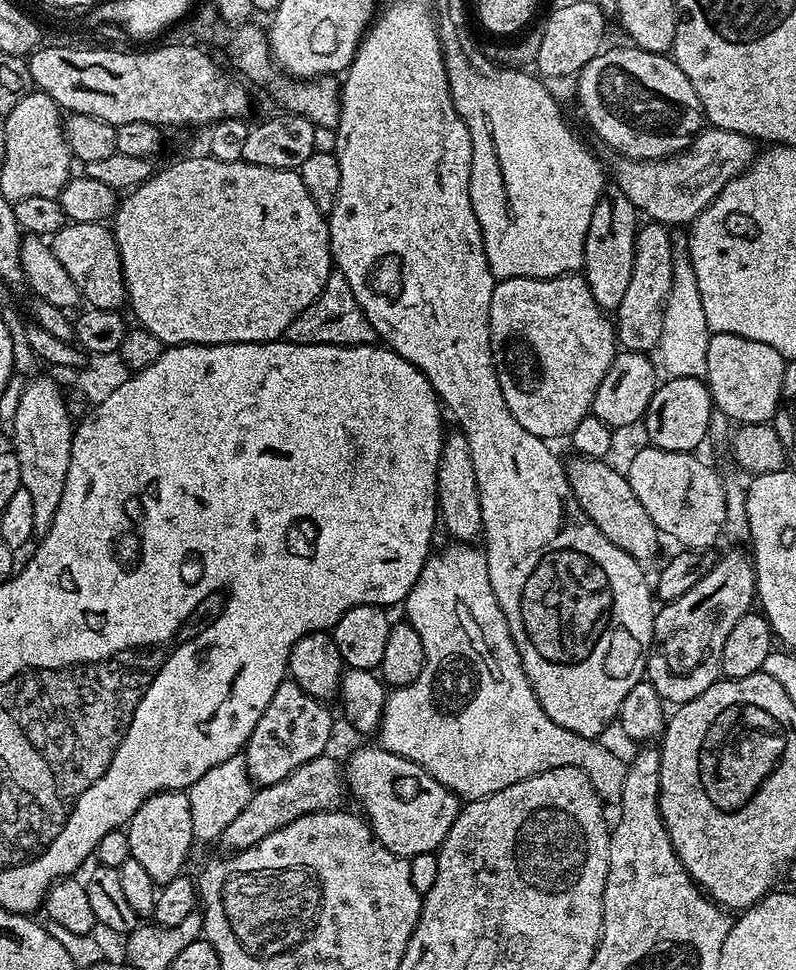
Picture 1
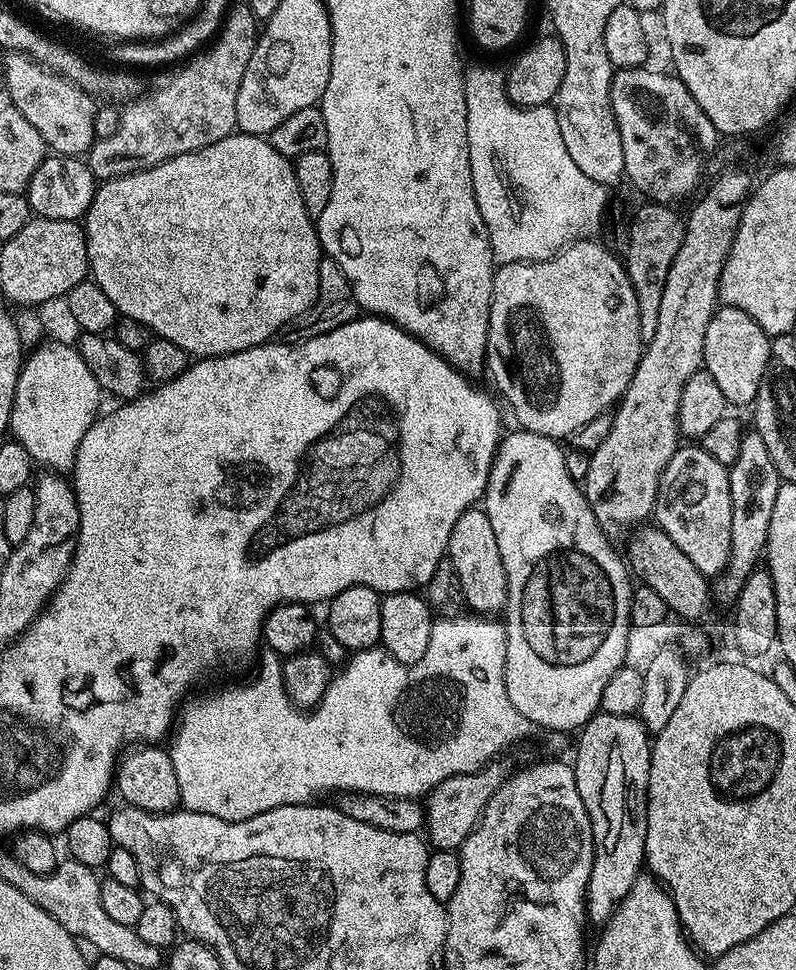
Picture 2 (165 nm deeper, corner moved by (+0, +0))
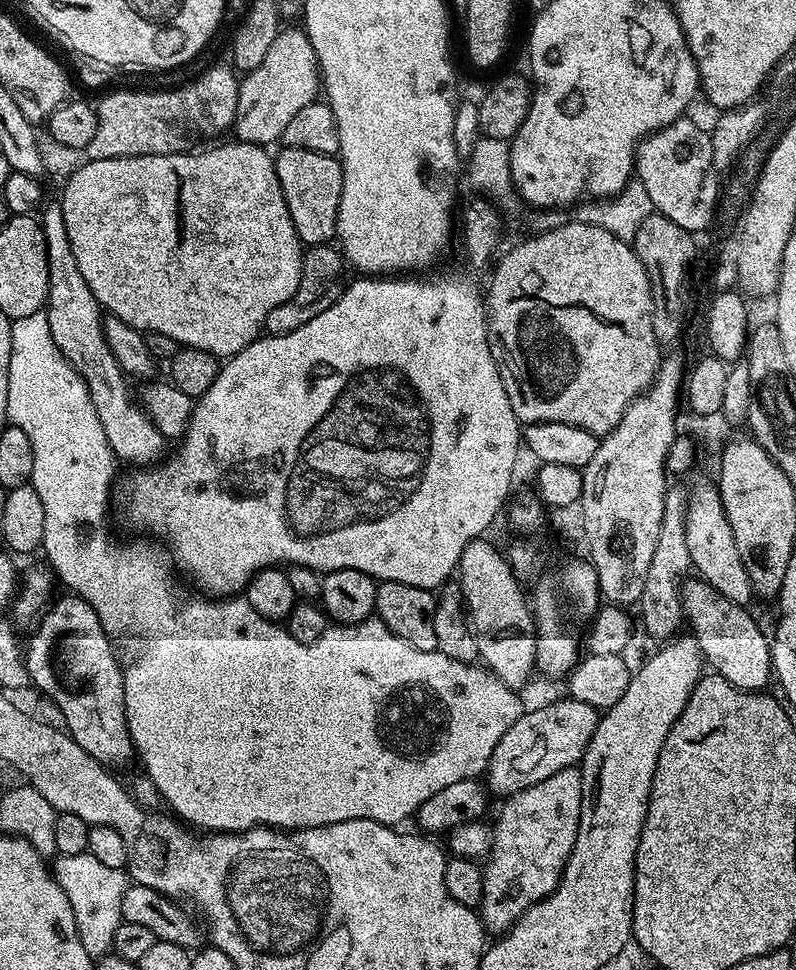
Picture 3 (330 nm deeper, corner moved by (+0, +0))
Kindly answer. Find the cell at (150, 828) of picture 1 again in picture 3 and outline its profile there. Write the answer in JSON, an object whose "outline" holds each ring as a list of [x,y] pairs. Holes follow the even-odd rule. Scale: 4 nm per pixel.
{"outline":[[[57,595],[44,609],[38,623],[31,629],[32,637],[26,640],[24,664],[28,667],[29,681],[34,688],[36,684],[38,691],[45,692],[56,703],[56,708],[64,719],[63,727],[72,740],[78,742],[82,750],[86,750],[86,754],[105,766],[124,764],[128,759],[133,759],[134,749],[126,724],[124,674],[117,649],[102,630],[102,622],[98,622],[94,606],[90,606],[90,602],[78,595],[63,595]]]}

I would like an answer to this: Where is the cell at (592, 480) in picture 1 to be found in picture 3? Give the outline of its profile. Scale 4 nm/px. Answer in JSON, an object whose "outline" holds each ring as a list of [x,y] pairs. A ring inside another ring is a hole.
{"outline":[[[699,578],[685,579],[680,586],[680,601],[684,607],[684,618],[691,635],[695,636],[700,653],[707,667],[741,692],[759,692],[767,689],[768,679],[773,679],[772,646],[769,637],[756,625],[754,617],[743,604],[722,598],[718,590]]]}

